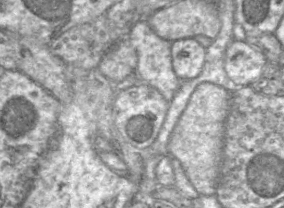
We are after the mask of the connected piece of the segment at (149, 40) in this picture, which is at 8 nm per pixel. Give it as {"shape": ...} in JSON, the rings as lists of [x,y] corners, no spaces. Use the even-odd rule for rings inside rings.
{"shape":[[[147,19],[134,23],[127,39],[137,53],[140,81],[156,88],[170,102],[181,82],[173,70],[171,42],[159,37]]]}

